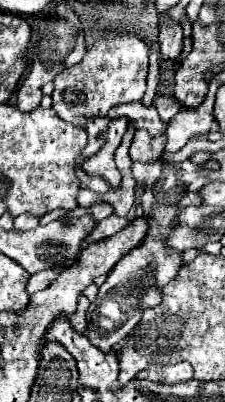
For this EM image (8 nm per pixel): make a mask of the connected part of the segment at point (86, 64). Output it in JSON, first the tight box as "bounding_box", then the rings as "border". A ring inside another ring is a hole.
{"bounding_box":[53,29,149,127],"border":[[[105,29],[79,65],[65,69],[61,75],[53,79],[53,109],[61,115],[63,121],[73,123],[77,127],[85,127],[85,119],[91,115],[107,115],[107,111],[119,103],[141,101],[145,95],[145,79],[147,79],[147,65],[149,65],[149,47],[141,41],[135,33],[125,29]],[[75,81],[83,81],[87,87],[87,103],[79,103],[71,95],[71,87]]]}

